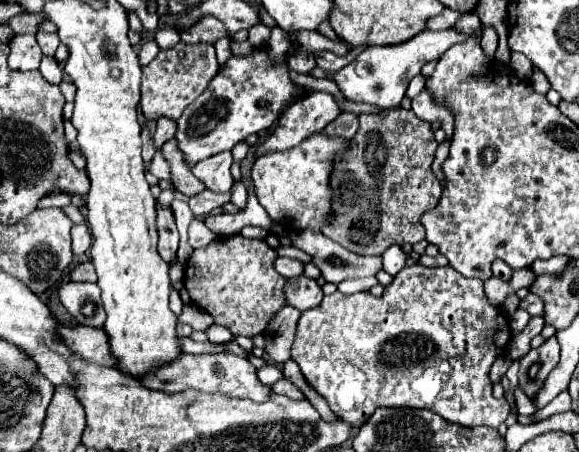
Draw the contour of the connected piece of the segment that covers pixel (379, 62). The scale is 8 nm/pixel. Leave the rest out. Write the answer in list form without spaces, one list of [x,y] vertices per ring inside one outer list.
[[[423,30],[411,40],[401,42],[401,44],[371,46],[363,50],[351,64],[335,72],[337,74],[335,84],[341,84],[341,92],[347,100],[353,100],[359,104],[373,104],[383,110],[397,108],[405,96],[405,90],[411,78],[421,72],[421,66],[429,60],[437,60],[449,46],[463,42],[463,38],[465,36],[455,30],[441,30],[441,32]]]

